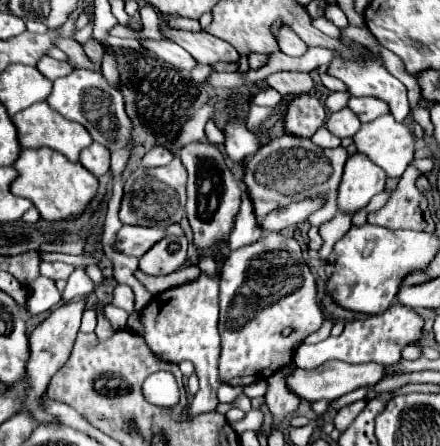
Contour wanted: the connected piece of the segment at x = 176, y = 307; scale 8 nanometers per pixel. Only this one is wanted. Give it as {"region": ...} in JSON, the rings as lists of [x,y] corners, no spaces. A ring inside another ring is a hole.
{"region":[[[201,275],[199,279],[169,289],[153,297],[153,301],[141,313],[141,323],[145,327],[145,341],[155,351],[161,353],[165,361],[183,361],[189,359],[195,363],[195,373],[201,383],[201,393],[197,393],[189,405],[189,417],[197,413],[209,413],[217,407],[217,389],[219,381],[219,331],[217,331],[217,317],[219,317],[219,285],[217,277]]]}

